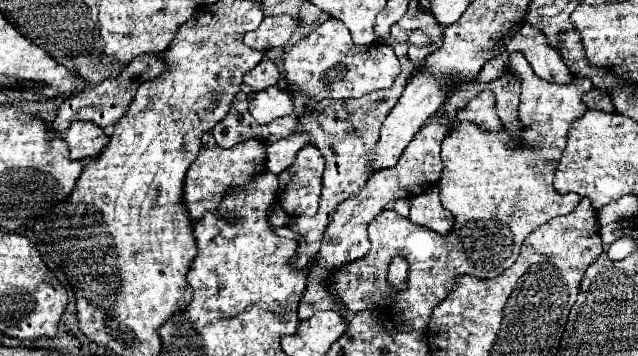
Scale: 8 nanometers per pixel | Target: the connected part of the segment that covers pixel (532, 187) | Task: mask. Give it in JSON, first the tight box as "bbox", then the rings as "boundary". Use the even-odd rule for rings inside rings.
{"bbox":[330,52,594,332],"boundary":[[[520,52],[510,54],[510,70],[518,72],[518,76],[522,78],[520,130],[518,132],[504,130],[500,134],[492,134],[492,132],[480,130],[472,122],[460,122],[458,128],[442,142],[444,172],[442,172],[442,180],[440,180],[440,202],[446,210],[450,210],[454,214],[454,220],[456,220],[454,230],[448,236],[440,236],[424,226],[412,224],[408,218],[398,216],[394,210],[380,212],[370,222],[370,242],[372,242],[370,254],[340,268],[334,274],[332,284],[330,284],[330,292],[334,292],[334,296],[348,310],[358,312],[358,310],[372,310],[372,308],[378,310],[380,308],[380,312],[384,312],[390,306],[390,316],[396,330],[399,332],[410,332],[410,330],[424,332],[430,322],[434,306],[440,304],[450,294],[450,290],[454,290],[458,276],[474,276],[474,278],[500,276],[504,270],[508,270],[516,262],[516,258],[520,254],[520,246],[532,230],[536,230],[538,226],[546,224],[548,220],[552,220],[556,216],[570,214],[578,206],[580,198],[574,194],[560,196],[552,188],[552,180],[554,180],[558,162],[562,158],[562,152],[566,148],[566,132],[568,132],[570,124],[586,112],[582,96],[584,96],[584,92],[592,90],[594,86],[588,78],[574,78],[570,84],[544,82],[534,74],[534,70],[530,68],[530,64],[526,62],[526,58]],[[514,134],[518,134],[520,138],[512,138],[514,150],[508,150],[504,144],[504,136],[514,136]],[[394,256],[404,256],[410,264],[408,290],[402,290],[402,292],[394,292],[386,284],[388,264]]]}

